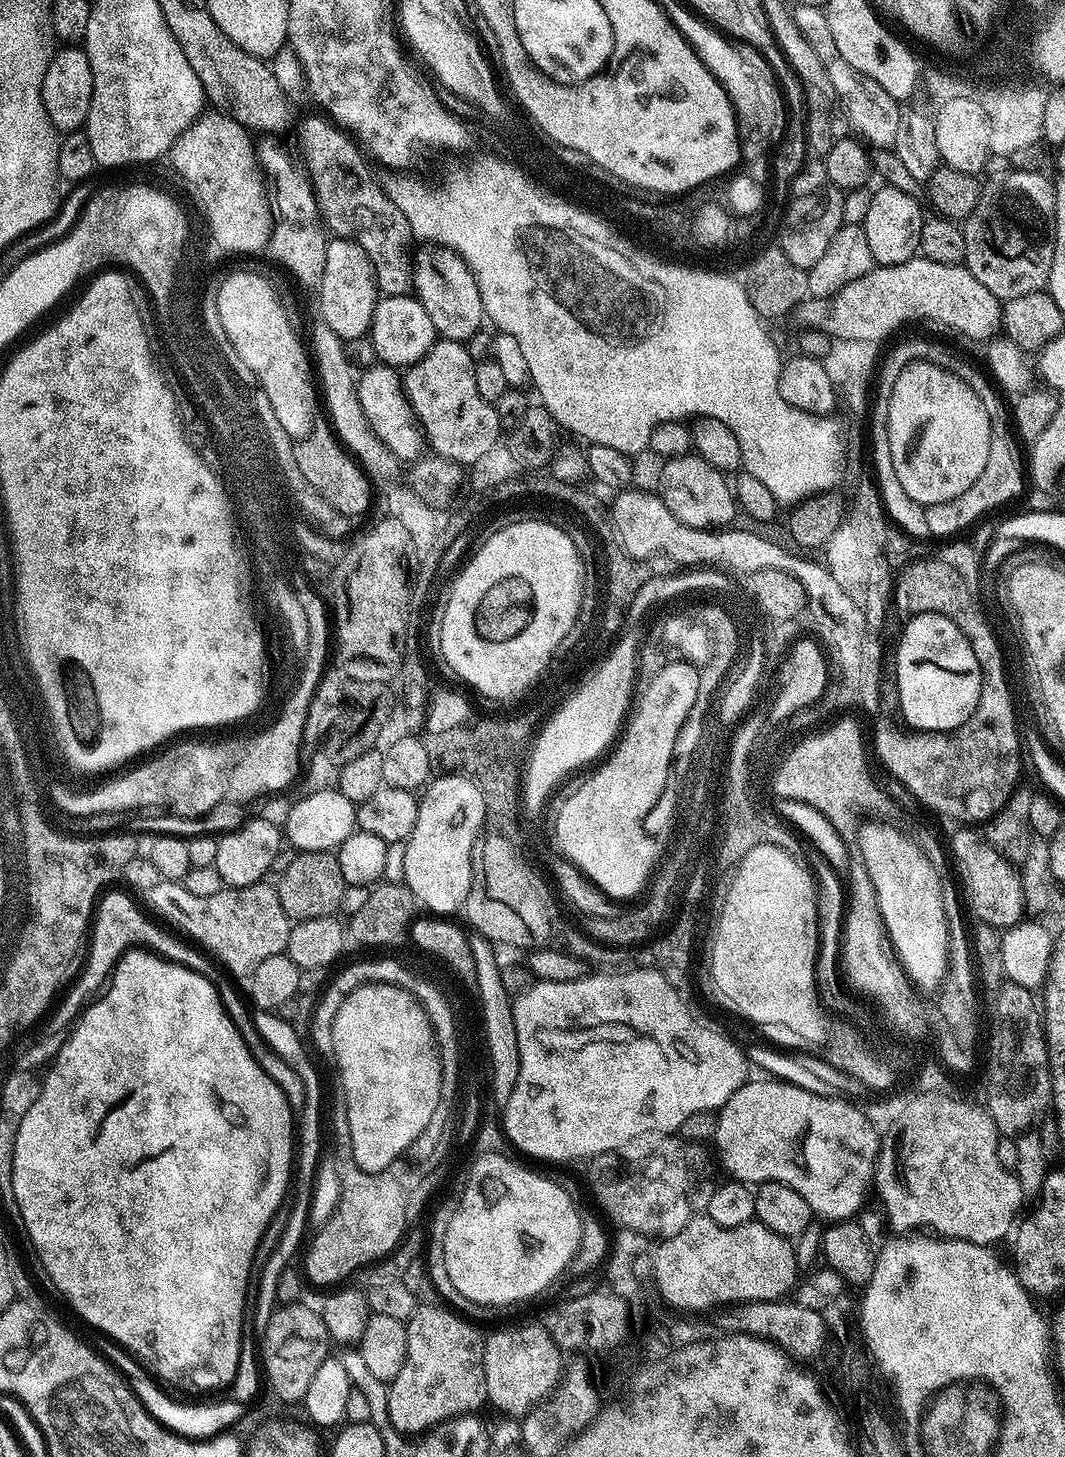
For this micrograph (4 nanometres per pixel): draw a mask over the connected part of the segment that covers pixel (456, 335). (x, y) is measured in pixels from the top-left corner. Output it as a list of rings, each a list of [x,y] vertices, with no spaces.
[[[424,246],[414,256],[412,287],[416,299],[426,306],[430,322],[434,322],[437,337],[442,340],[467,340],[485,327],[486,317],[482,306],[482,294],[474,282],[472,271],[456,252],[439,246]]]

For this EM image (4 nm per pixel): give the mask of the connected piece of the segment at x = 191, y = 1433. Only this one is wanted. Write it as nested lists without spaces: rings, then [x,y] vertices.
[[[112,1346],[109,1352],[106,1352],[107,1359],[113,1368],[128,1381],[128,1386],[133,1394],[144,1404],[144,1409],[156,1419],[159,1424],[179,1436],[189,1438],[195,1437],[198,1440],[206,1440],[209,1436],[219,1436],[227,1433],[231,1424],[236,1424],[243,1418],[246,1412],[245,1405],[234,1402],[230,1398],[224,1398],[221,1404],[183,1404],[180,1400],[171,1400],[162,1389],[161,1385],[150,1375],[149,1369],[145,1367],[139,1359],[133,1358],[125,1349],[119,1346]]]

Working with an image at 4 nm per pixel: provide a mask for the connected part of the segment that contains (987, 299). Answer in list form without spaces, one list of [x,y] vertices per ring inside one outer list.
[[[913,258],[901,264],[882,264],[873,266],[862,278],[854,278],[846,286],[839,288],[832,296],[812,296],[797,306],[794,318],[801,325],[801,329],[813,328],[824,332],[833,340],[853,339],[855,341],[869,341],[876,344],[884,342],[891,332],[896,332],[900,324],[908,324],[911,320],[937,320],[972,340],[987,342],[997,335],[1002,328],[1002,302],[970,270],[963,264],[943,264],[930,262],[923,258]]]

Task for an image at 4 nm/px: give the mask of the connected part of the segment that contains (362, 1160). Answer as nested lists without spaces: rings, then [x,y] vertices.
[[[362,983],[354,989],[342,1002],[338,1014],[332,1023],[331,1055],[336,1055],[336,1064],[340,1067],[340,1084],[344,1087],[344,1104],[348,1107],[346,1119],[348,1121],[348,1133],[352,1143],[352,1157],[354,1162],[367,1172],[382,1172],[386,1166],[390,1166],[397,1158],[408,1150],[411,1143],[418,1138],[422,1130],[429,1125],[433,1117],[434,1108],[438,1105],[440,1096],[440,1056],[432,1052],[432,1036],[428,1036],[428,1024],[424,1024],[424,1016],[420,1016],[420,1003],[406,989],[388,983]]]

